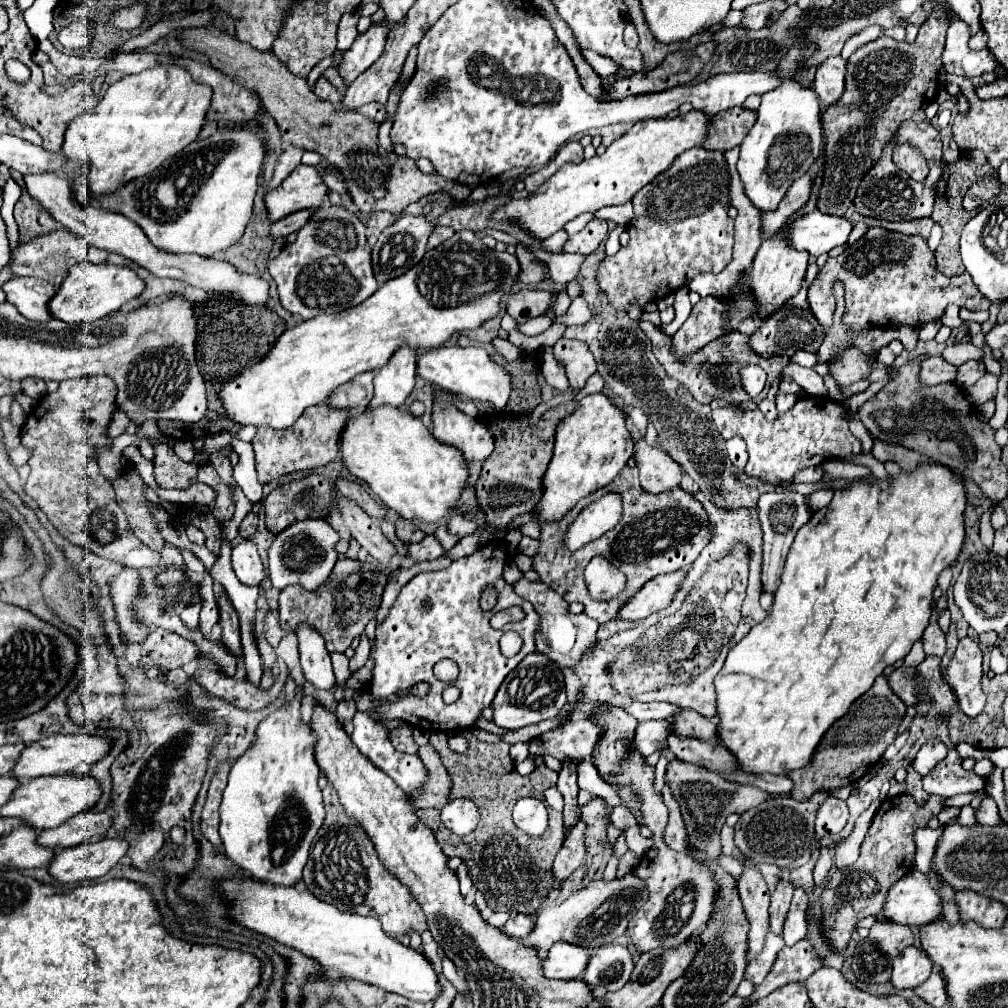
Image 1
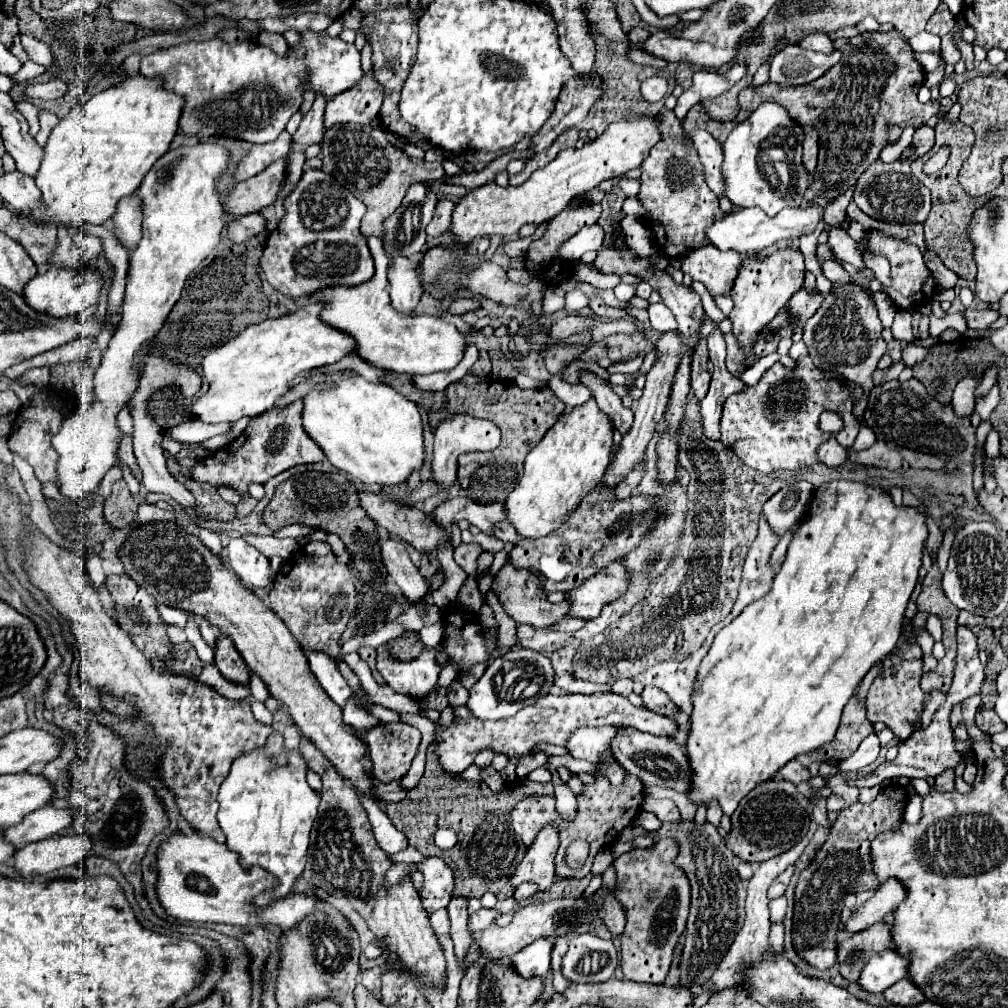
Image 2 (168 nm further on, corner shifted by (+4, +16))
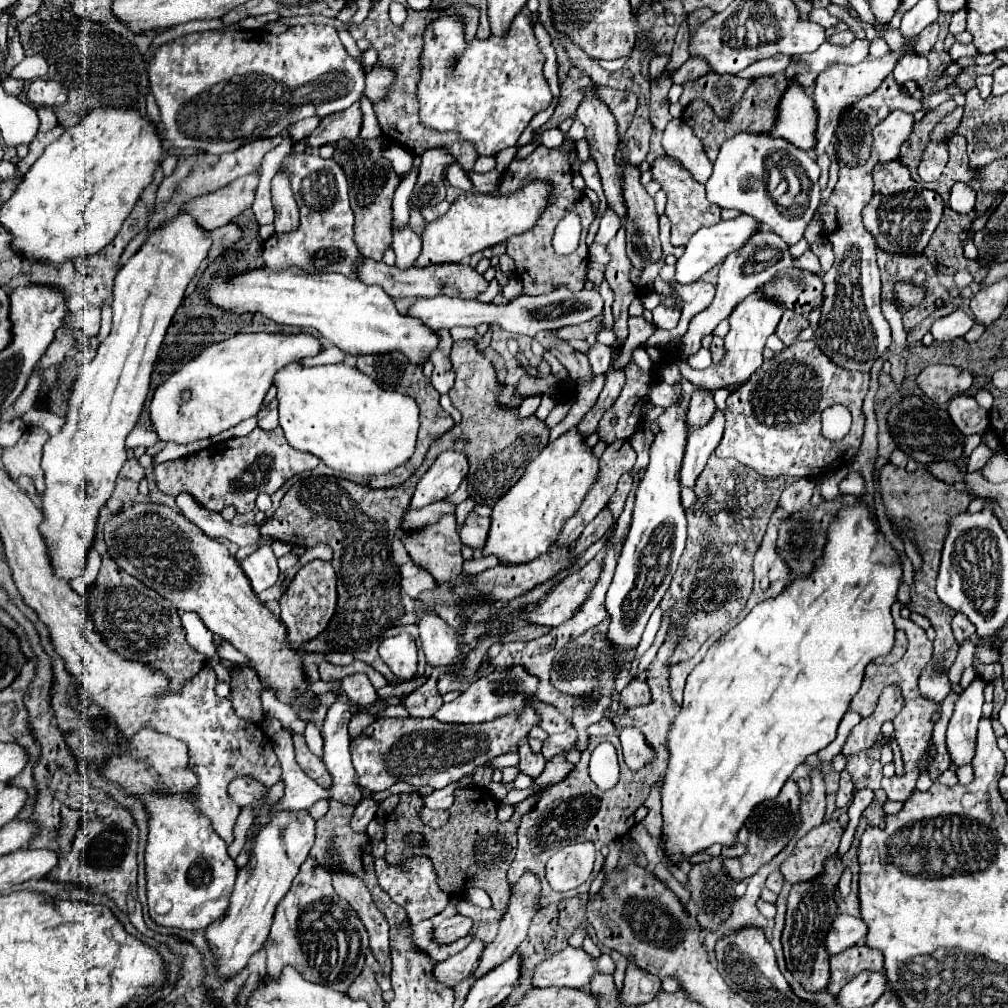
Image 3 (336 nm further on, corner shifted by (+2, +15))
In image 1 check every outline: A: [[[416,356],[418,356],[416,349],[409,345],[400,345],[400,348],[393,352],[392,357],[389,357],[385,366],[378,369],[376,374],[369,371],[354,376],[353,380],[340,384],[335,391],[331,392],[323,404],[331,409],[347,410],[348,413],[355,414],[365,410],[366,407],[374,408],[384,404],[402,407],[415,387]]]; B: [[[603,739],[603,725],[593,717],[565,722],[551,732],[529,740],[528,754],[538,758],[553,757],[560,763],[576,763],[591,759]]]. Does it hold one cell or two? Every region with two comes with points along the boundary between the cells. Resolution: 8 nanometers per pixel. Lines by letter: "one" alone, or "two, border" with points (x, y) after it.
A: two, border (375, 374), (372, 379), (373, 393), (368, 404), (369, 406)
B: one

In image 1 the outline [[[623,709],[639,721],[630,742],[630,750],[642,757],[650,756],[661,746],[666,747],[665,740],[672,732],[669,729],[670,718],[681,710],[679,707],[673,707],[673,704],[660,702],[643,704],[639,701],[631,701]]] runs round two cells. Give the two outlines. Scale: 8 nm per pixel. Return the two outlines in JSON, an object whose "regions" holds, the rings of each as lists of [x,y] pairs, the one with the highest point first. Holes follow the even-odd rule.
{"regions":[[[[631,701],[628,706],[624,706],[624,711],[638,719],[639,722],[647,720],[667,720],[674,716],[675,712],[681,710],[673,707],[673,704],[649,702],[642,703]]],[[[647,720],[639,722],[636,730],[633,733],[632,741],[630,742],[630,750],[642,757],[650,756],[656,752],[659,747],[666,747],[665,740],[668,739],[671,729],[669,729],[669,721],[667,720]]]]}

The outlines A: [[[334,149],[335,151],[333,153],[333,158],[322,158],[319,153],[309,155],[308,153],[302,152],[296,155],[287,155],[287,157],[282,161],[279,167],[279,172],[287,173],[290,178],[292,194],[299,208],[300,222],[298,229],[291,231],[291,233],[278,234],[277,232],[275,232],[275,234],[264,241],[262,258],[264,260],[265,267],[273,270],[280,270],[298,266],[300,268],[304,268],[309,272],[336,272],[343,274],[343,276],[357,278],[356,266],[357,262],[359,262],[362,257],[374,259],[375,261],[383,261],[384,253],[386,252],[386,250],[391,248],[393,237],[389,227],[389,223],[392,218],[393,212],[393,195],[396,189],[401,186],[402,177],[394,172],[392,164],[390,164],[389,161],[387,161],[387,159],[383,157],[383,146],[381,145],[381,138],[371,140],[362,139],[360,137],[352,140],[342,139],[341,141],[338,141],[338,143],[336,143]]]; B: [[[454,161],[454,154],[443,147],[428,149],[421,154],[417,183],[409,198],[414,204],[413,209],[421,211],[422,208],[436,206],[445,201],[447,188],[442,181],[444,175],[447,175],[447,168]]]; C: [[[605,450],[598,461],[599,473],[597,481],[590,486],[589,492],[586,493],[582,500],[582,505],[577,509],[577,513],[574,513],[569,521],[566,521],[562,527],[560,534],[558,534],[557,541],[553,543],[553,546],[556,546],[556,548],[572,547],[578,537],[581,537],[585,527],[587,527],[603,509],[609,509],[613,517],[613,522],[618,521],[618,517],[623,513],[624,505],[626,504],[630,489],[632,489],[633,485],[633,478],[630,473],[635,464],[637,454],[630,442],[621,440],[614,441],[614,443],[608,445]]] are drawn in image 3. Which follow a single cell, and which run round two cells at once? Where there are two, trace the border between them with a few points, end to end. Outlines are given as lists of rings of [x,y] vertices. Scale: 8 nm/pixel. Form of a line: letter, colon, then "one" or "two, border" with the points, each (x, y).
A: two, border (333, 157), (346, 177), (348, 200), (354, 220), (353, 242), (362, 256)
B: one
C: two, border (629, 474), (625, 473), (617, 481), (614, 492), (605, 505), (606, 507)

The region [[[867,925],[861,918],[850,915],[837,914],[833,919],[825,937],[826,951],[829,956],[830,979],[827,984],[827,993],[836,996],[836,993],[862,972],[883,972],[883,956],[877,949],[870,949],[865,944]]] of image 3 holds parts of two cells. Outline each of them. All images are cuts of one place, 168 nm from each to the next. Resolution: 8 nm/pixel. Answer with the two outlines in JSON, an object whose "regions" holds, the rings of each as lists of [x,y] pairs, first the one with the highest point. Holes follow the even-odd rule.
{"regions":[[[[837,914],[833,919],[825,937],[828,956],[843,953],[846,949],[865,942],[867,925],[861,918]]],[[[865,942],[829,956],[830,979],[827,993],[836,993],[862,972],[883,972],[883,956],[877,949],[870,949]]]]}

